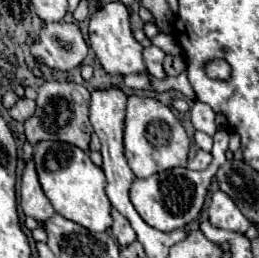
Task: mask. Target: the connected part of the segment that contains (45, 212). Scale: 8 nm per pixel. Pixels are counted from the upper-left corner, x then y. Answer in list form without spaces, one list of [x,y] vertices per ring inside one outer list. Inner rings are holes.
[[[34,160],[26,162],[26,168],[22,174],[22,184],[20,184],[20,198],[22,198],[20,204],[22,204],[22,210],[26,216],[46,222],[46,218],[50,218],[54,214],[54,208],[40,186],[40,180],[38,180],[38,174],[34,168]]]

